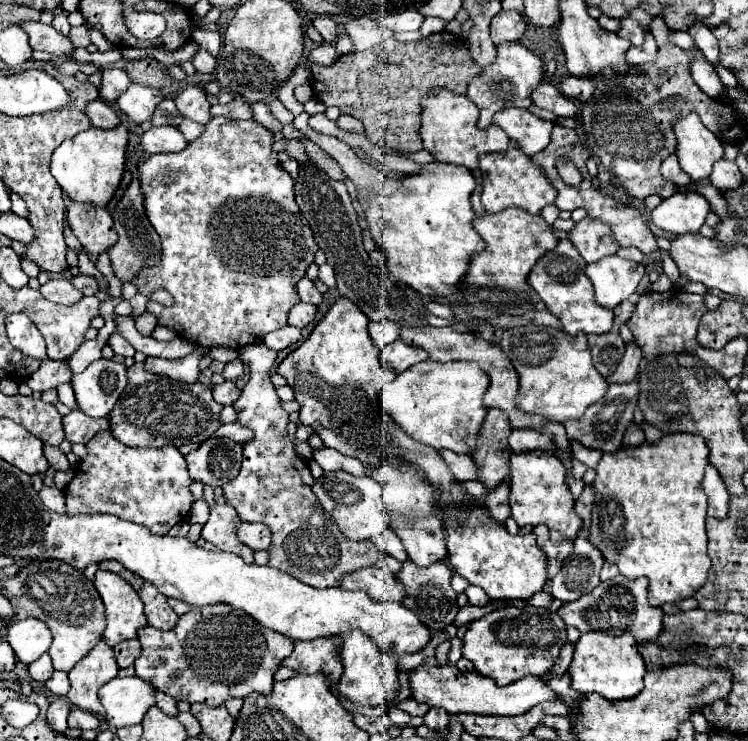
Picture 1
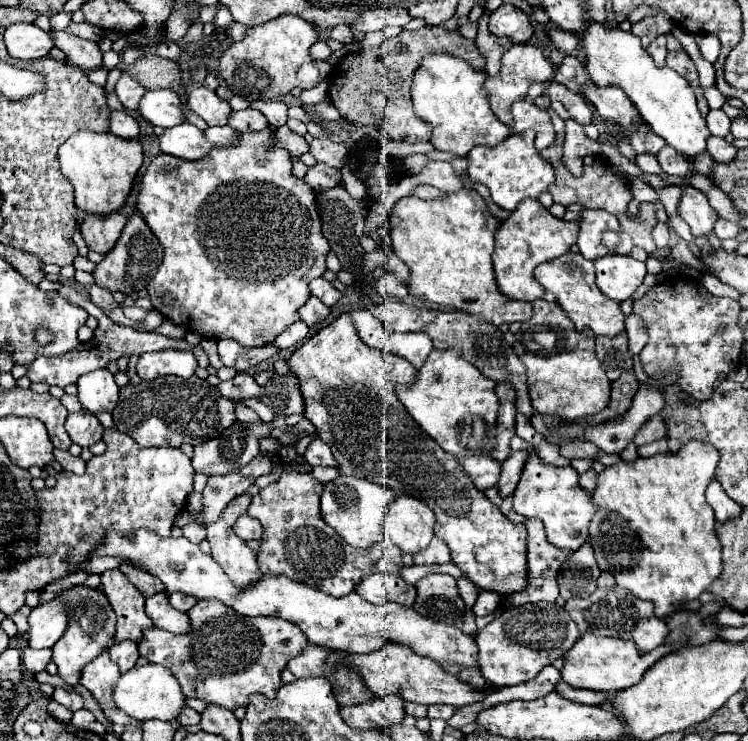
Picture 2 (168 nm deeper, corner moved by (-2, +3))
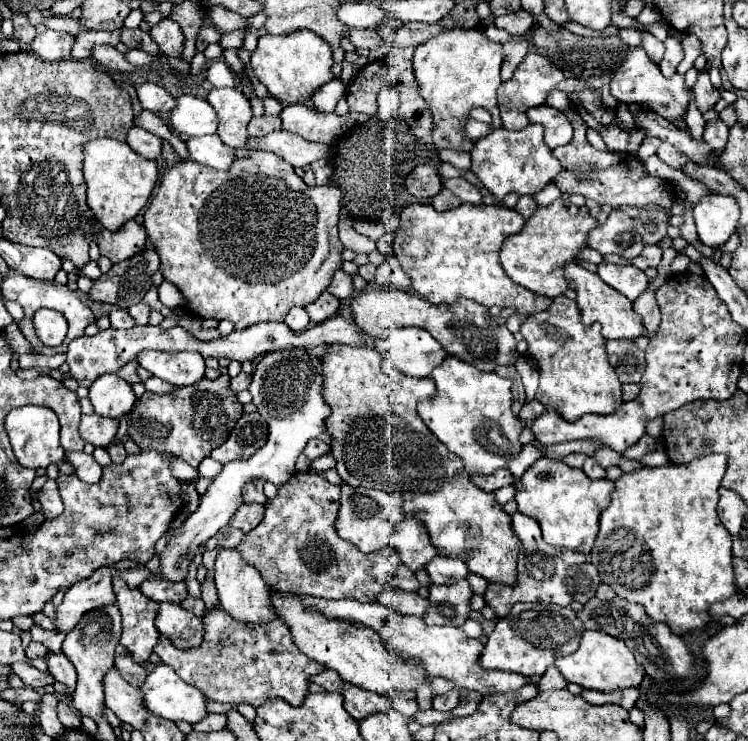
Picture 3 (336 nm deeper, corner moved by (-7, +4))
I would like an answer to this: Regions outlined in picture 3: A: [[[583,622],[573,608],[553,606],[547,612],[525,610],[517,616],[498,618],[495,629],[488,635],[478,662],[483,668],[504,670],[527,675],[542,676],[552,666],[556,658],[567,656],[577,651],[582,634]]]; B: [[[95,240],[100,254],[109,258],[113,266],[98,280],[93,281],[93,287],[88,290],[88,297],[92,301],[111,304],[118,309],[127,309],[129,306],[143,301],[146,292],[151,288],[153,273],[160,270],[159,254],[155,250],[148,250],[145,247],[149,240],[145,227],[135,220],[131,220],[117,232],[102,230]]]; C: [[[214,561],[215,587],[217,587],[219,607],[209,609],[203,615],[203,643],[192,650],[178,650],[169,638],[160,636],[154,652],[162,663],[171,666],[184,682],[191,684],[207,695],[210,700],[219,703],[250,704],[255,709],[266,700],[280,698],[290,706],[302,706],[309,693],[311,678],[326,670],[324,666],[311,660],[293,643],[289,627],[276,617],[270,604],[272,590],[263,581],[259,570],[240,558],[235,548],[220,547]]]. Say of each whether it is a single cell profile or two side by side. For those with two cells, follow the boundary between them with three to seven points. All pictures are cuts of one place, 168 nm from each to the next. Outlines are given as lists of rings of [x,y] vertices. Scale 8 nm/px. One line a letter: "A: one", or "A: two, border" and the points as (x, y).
A: one
B: two, border (145, 248), (142, 252), (128, 259), (118, 261), (113, 265)
C: two, border (219, 607), (232, 617), (245, 623), (266, 623), (275, 617)

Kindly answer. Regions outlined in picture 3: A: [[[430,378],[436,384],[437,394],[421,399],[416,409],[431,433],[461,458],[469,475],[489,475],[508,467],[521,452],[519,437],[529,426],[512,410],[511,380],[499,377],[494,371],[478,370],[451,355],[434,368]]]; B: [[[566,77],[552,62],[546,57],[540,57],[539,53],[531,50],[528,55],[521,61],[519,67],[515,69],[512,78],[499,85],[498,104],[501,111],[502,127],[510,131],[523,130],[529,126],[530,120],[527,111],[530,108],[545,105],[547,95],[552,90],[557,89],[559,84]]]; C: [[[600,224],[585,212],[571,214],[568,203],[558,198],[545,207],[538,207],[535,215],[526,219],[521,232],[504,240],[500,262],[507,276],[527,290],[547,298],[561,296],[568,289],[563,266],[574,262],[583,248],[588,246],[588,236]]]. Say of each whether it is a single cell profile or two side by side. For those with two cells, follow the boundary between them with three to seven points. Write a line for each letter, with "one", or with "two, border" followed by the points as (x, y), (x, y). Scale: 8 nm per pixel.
A: one
B: one
C: one

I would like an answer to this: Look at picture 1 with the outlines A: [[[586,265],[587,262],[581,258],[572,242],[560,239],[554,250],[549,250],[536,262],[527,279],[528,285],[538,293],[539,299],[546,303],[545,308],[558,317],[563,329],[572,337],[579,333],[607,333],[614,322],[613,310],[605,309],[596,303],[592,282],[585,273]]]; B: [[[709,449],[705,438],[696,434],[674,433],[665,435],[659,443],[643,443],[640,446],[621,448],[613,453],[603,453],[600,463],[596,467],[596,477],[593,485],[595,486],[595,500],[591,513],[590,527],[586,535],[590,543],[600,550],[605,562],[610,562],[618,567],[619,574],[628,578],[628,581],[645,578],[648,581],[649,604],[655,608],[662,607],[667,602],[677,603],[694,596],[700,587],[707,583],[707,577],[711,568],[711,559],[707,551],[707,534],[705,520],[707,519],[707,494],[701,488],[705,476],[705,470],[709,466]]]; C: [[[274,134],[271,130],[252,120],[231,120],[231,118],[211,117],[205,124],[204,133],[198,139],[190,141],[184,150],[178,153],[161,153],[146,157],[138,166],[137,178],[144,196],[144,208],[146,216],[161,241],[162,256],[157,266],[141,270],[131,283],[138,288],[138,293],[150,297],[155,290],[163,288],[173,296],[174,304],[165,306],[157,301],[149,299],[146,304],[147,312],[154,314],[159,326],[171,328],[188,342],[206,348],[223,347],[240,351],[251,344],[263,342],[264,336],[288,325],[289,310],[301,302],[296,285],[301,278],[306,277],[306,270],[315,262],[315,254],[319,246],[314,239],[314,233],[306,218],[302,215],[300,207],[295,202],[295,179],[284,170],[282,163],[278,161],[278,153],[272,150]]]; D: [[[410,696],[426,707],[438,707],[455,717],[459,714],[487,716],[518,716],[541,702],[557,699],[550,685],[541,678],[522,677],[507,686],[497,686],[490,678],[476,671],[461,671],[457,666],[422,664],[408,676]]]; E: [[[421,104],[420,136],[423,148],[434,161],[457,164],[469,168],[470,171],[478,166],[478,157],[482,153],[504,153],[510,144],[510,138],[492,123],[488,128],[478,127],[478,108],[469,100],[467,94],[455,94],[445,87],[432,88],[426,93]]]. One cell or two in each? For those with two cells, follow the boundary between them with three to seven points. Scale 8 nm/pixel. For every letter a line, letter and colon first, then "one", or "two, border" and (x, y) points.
A: one
B: one
C: one
D: one
E: one

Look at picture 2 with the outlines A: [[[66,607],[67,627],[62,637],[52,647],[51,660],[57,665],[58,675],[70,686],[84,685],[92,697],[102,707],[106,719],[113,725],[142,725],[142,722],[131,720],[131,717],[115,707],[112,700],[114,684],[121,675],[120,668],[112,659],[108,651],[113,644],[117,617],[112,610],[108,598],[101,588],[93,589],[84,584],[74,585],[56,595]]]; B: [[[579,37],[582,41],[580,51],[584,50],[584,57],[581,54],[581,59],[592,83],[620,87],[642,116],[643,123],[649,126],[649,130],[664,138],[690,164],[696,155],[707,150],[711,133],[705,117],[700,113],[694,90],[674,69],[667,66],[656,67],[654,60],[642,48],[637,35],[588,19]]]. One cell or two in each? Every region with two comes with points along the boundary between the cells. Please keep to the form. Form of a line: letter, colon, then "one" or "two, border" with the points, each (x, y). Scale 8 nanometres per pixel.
A: two, border (107, 648), (104, 648), (81, 670), (78, 679), (79, 683)
B: one

